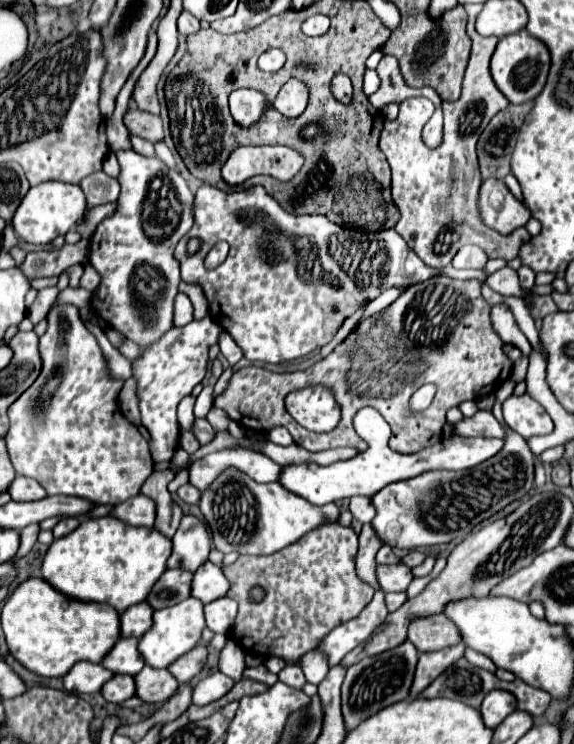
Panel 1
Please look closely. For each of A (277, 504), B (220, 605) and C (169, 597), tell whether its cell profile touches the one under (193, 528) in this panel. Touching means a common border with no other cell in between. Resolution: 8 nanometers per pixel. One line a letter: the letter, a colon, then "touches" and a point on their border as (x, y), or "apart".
A: touches (209, 529)
B: apart
C: touches (180, 568)

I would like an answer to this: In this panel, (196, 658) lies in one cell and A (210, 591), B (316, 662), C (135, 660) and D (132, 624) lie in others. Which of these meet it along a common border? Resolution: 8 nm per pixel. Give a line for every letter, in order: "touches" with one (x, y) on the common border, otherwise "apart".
A: apart
B: apart
C: apart
D: apart

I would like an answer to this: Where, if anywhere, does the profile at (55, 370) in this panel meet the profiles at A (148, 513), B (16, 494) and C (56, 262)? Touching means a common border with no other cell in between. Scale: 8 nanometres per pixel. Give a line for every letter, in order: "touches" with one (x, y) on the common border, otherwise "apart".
A: touches (126, 500)
B: touches (34, 480)
C: apart

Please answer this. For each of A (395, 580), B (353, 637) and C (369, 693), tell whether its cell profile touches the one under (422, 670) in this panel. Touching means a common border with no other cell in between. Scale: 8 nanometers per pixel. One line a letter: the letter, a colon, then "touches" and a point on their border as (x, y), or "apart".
A: apart
B: apart
C: touches (413, 676)

